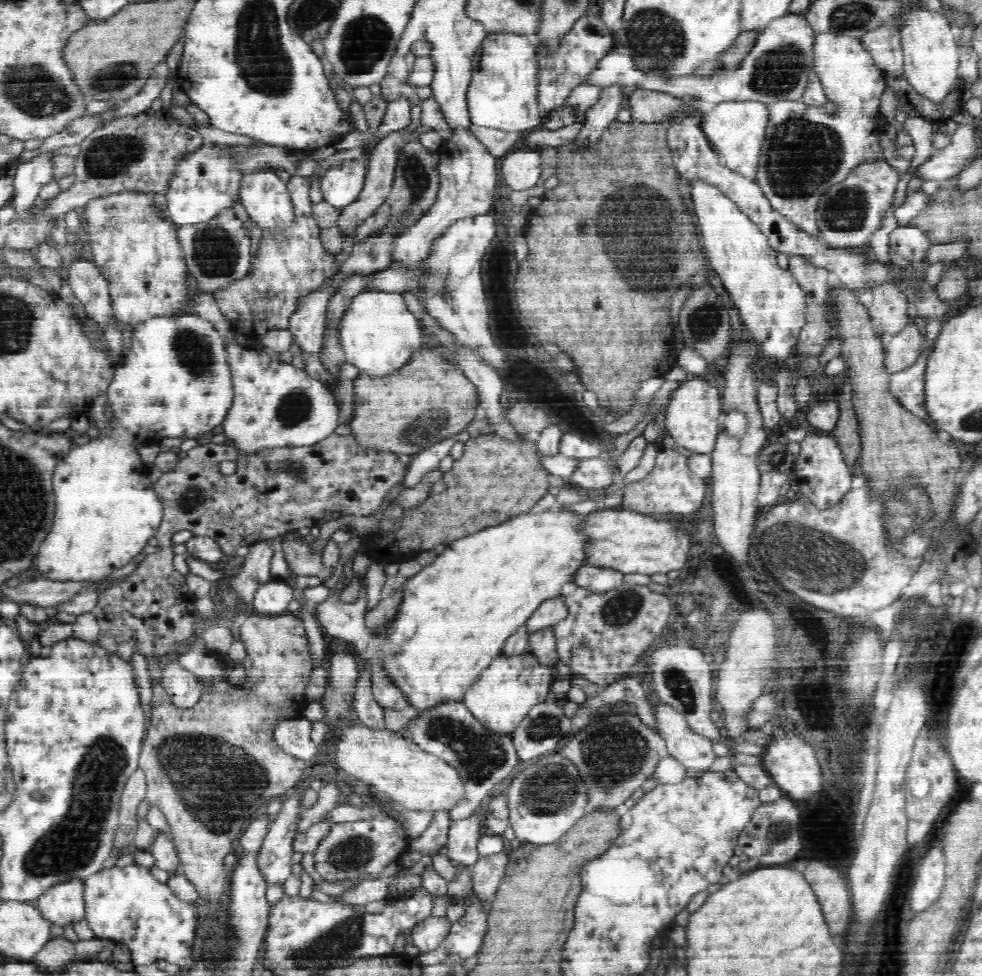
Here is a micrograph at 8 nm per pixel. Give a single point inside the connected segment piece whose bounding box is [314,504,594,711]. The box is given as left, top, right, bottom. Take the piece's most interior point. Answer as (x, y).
(456, 615)

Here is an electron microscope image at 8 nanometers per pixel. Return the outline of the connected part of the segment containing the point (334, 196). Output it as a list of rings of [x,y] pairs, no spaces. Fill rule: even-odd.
[[[356,159],[340,162],[337,166],[330,166],[324,175],[320,177],[320,190],[323,200],[328,204],[342,210],[352,204],[362,192],[367,176],[367,161],[366,159]]]

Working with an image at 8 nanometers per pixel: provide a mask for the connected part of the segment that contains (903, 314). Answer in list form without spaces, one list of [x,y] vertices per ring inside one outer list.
[[[888,284],[872,288],[872,294],[873,302],[869,307],[871,319],[880,324],[882,333],[886,334],[887,338],[901,334],[910,324],[905,293]]]

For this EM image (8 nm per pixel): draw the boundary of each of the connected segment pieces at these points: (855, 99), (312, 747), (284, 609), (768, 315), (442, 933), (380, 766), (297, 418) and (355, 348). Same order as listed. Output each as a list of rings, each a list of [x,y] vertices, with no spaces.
[[[834,31],[817,32],[811,44],[812,67],[821,81],[822,92],[826,100],[834,104],[834,114],[815,110],[801,101],[777,100],[770,107],[770,122],[766,140],[760,156],[758,185],[771,207],[786,217],[798,230],[818,235],[818,206],[824,194],[842,182],[864,164],[876,164],[886,160],[886,150],[882,146],[882,136],[887,125],[880,111],[880,96],[887,86],[888,75],[874,62],[870,51],[866,49],[861,38]]]
[[[306,717],[298,720],[286,720],[278,726],[274,739],[278,745],[282,745],[292,755],[308,760],[319,752],[319,746],[312,743],[310,739],[311,728],[312,721]]]
[[[271,580],[261,584],[252,601],[252,614],[273,617],[288,613],[289,604],[297,598],[292,582]]]
[[[688,177],[687,179],[698,217],[698,226],[700,226],[701,244],[708,258],[708,266],[716,271],[724,288],[730,293],[752,341],[764,347],[769,356],[788,357],[793,354],[793,347],[799,343],[799,334],[806,324],[806,301],[802,289],[789,270],[780,269],[776,261],[778,251],[770,246],[766,235],[746,213],[742,212],[738,203],[722,192],[718,185],[710,183],[704,177]]]
[[[430,915],[419,920],[411,930],[412,941],[420,948],[421,953],[430,952],[438,948],[440,942],[445,940],[449,931],[451,920],[445,915]]]
[[[362,724],[346,727],[342,732],[340,742],[338,742],[336,758],[335,761],[332,761],[331,766],[344,769],[348,774],[358,778],[362,785],[388,793],[392,799],[412,811],[427,810],[434,814],[441,812],[441,810],[449,811],[458,807],[462,800],[468,798],[466,783],[464,783],[458,768],[442,759],[442,757],[426,751],[425,748],[422,748],[422,745],[416,744],[408,736],[400,737],[390,730],[376,732]]]
[[[228,345],[227,350],[235,387],[234,405],[222,424],[228,441],[236,443],[244,451],[256,451],[262,447],[314,444],[336,432],[340,426],[340,406],[334,391],[330,392],[326,384],[312,378],[304,369],[269,359],[265,353],[239,345]]]
[[[374,288],[365,289],[351,298],[338,320],[338,347],[342,351],[344,363],[358,368],[358,378],[388,379],[396,375],[402,368],[406,367],[406,364],[410,363],[416,353],[421,351],[424,342],[424,332],[421,325],[414,314],[408,311],[402,293],[399,292],[386,292]]]

